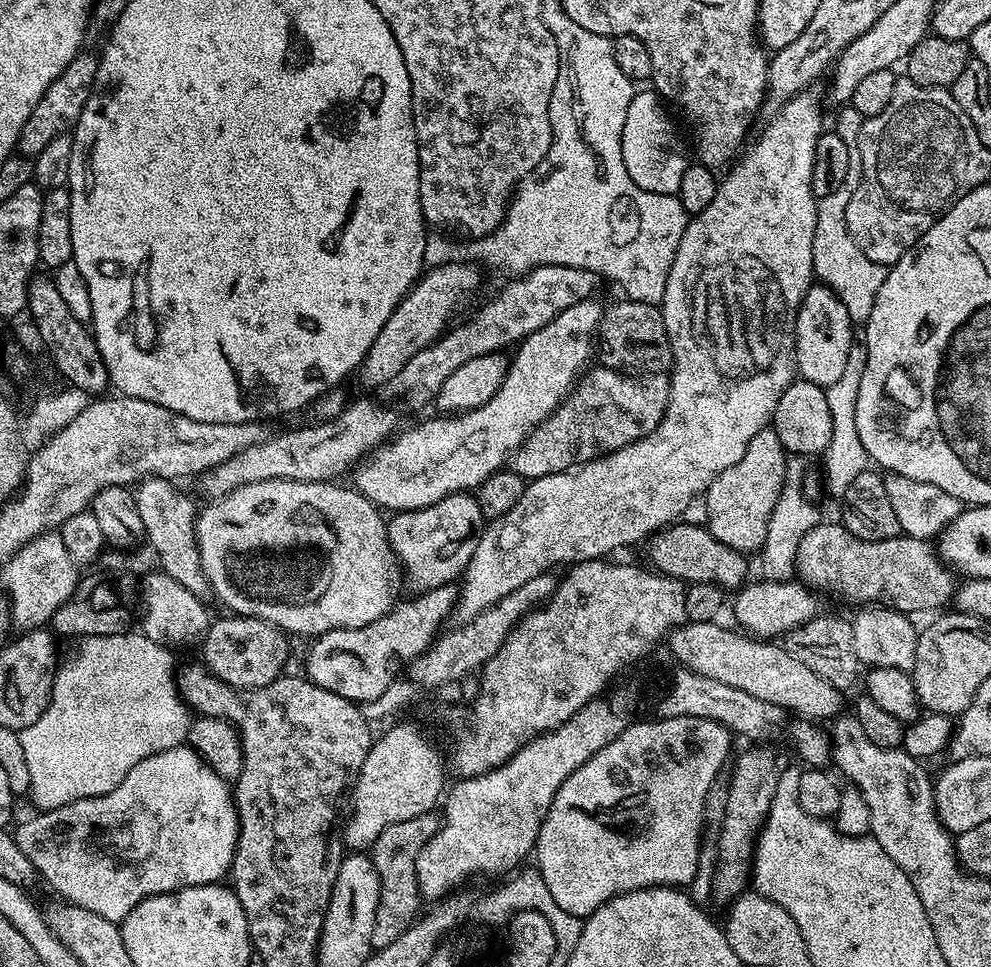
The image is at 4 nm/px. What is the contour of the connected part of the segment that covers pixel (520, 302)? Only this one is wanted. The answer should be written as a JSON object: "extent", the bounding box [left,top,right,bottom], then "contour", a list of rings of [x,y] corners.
{"extent":[390,264,598,408],"contour":[[[555,264],[554,266],[538,266],[534,270],[525,272],[522,276],[509,279],[507,283],[508,285],[493,300],[486,301],[465,324],[460,324],[457,328],[449,327],[440,339],[434,341],[430,346],[418,350],[418,354],[414,354],[414,358],[410,358],[410,362],[406,362],[406,366],[402,366],[398,375],[393,377],[390,387],[398,395],[404,396],[405,402],[410,407],[424,408],[427,404],[431,405],[436,399],[438,390],[442,390],[442,382],[446,382],[446,378],[450,378],[450,374],[454,374],[454,370],[458,370],[458,366],[462,366],[465,362],[470,362],[482,354],[507,349],[507,344],[519,345],[520,341],[525,340],[530,334],[534,334],[534,330],[542,330],[542,326],[549,324],[554,318],[558,318],[558,314],[562,314],[562,310],[583,300],[593,299],[597,295],[595,292],[598,278],[585,268]]]}

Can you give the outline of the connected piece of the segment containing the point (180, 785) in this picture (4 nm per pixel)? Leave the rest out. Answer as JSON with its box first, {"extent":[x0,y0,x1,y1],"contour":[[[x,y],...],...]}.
{"extent":[14,746,240,921],"contour":[[[187,746],[162,750],[140,760],[110,794],[82,798],[66,806],[41,811],[14,828],[18,850],[30,858],[39,879],[45,880],[61,901],[82,906],[107,920],[122,921],[148,896],[177,888],[219,884],[229,875],[240,823],[229,781],[215,772]]]}

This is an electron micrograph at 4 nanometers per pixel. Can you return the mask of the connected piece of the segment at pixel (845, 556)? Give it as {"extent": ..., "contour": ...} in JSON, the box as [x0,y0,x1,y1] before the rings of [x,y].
{"extent":[795,522,958,614],"contour":[[[819,522],[802,538],[797,548],[795,575],[817,593],[829,592],[830,595],[841,596],[844,600],[857,600],[857,605],[860,606],[885,602],[887,607],[905,614],[928,612],[931,608],[943,609],[951,605],[958,587],[953,569],[940,559],[937,545],[931,539],[919,540],[916,537],[899,534],[886,538],[885,541],[863,541],[862,538],[856,538],[840,522]]]}

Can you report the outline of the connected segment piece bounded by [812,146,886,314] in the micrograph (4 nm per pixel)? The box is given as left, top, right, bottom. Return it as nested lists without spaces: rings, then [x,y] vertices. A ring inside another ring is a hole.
[[[850,147],[850,167],[846,169],[846,178],[842,178],[842,186],[838,190],[830,190],[830,194],[819,197],[816,205],[816,229],[814,230],[814,254],[812,255],[813,273],[821,281],[830,282],[846,310],[853,314],[867,314],[874,306],[874,298],[878,290],[882,290],[882,282],[886,275],[885,265],[870,262],[862,250],[850,238],[850,230],[846,226],[846,206],[850,206],[850,198],[854,190],[858,190],[858,182],[862,178],[862,154],[859,147]]]

